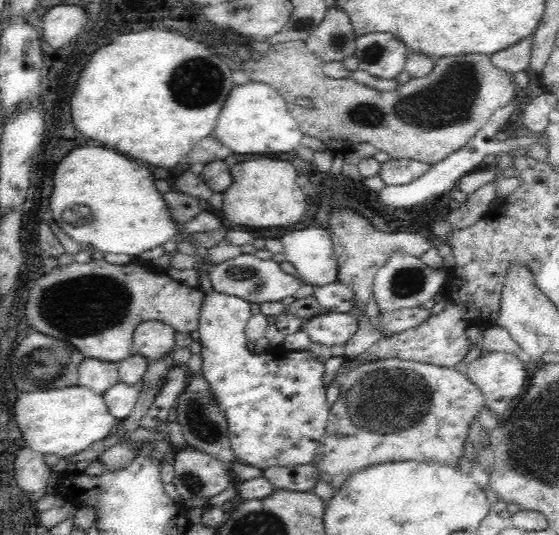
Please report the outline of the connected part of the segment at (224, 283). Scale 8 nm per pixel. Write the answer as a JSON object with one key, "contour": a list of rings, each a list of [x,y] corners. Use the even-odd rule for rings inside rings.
{"contour":[[[241,253],[225,262],[220,262],[211,271],[212,287],[220,293],[235,295],[248,303],[280,302],[284,297],[293,296],[299,282],[292,274],[280,269],[280,263],[271,259],[260,259],[252,253]]]}

